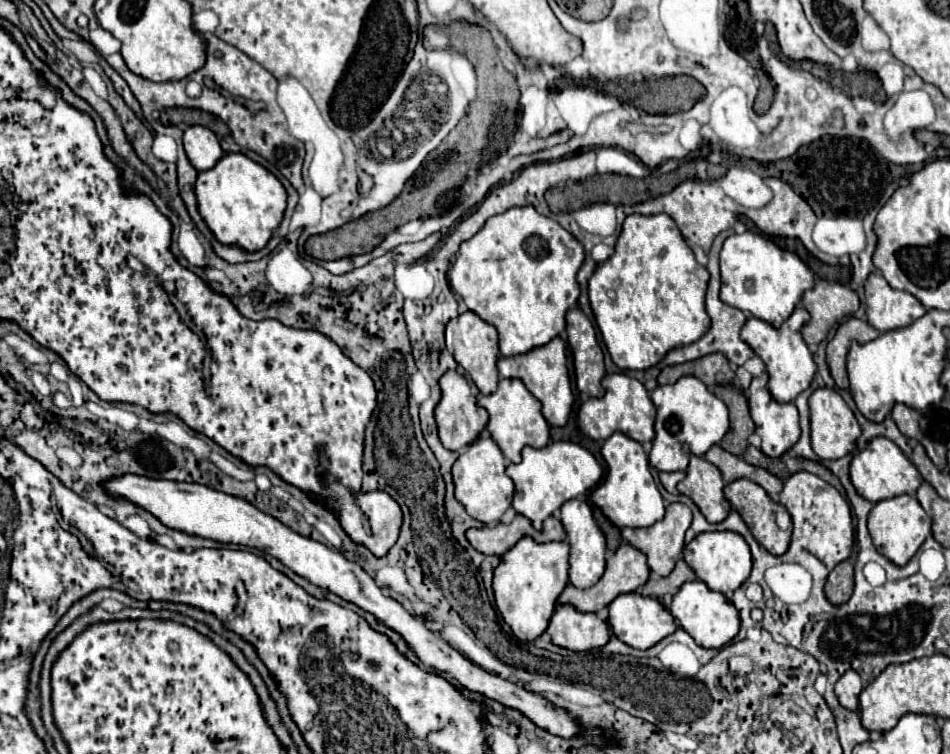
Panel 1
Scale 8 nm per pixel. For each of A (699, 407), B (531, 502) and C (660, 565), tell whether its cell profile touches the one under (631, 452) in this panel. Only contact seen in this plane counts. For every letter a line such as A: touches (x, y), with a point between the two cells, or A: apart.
A: touches (648, 458)
B: touches (595, 486)
C: touches (649, 525)

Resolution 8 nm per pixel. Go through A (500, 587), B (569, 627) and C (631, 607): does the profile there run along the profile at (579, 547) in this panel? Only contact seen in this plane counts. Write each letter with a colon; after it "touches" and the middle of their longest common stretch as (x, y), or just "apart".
A: touches (568, 560)
B: apart
C: apart

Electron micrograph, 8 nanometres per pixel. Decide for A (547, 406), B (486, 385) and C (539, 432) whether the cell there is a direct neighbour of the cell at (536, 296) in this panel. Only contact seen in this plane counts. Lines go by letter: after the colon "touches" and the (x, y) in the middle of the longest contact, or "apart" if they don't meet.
A: touches (532, 348)
B: touches (491, 324)
C: apart

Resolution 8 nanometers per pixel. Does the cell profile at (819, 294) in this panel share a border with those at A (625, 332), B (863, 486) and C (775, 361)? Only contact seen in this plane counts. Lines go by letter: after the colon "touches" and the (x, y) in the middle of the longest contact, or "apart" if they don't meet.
A: apart
B: apart
C: touches (804, 324)

